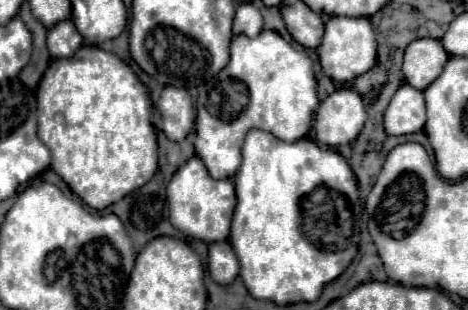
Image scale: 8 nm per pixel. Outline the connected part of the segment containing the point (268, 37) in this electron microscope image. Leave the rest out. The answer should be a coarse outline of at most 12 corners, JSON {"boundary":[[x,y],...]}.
{"boundary":[[277,31],[235,35],[219,73],[247,83],[277,139],[307,135],[313,63]]}

